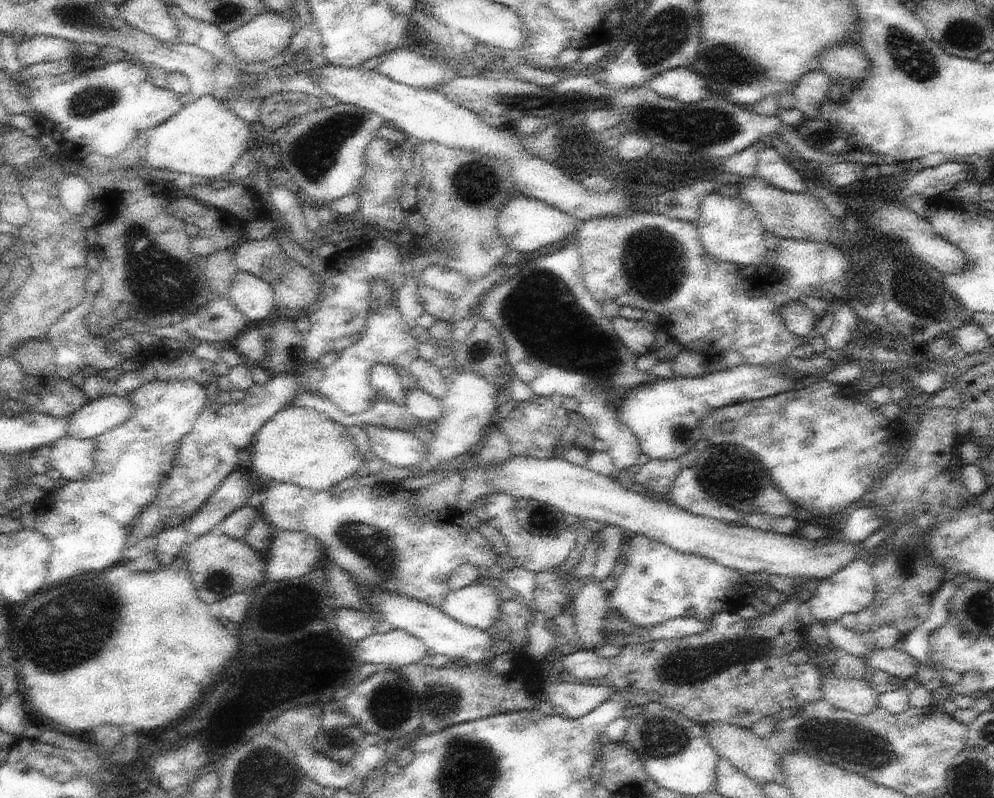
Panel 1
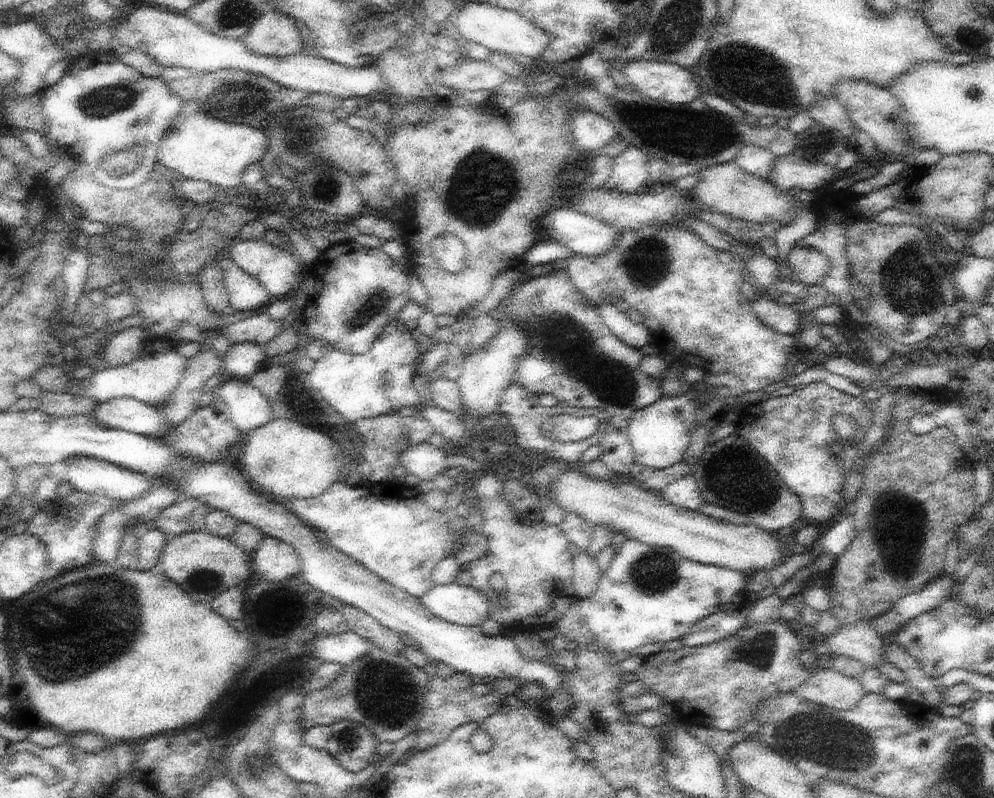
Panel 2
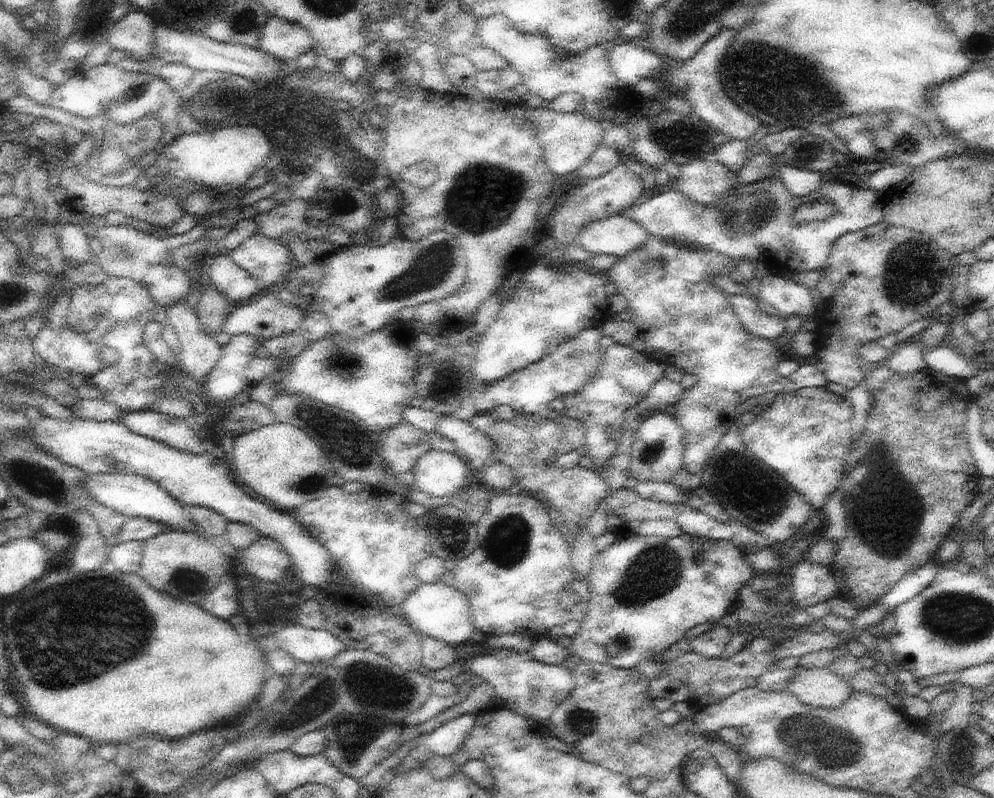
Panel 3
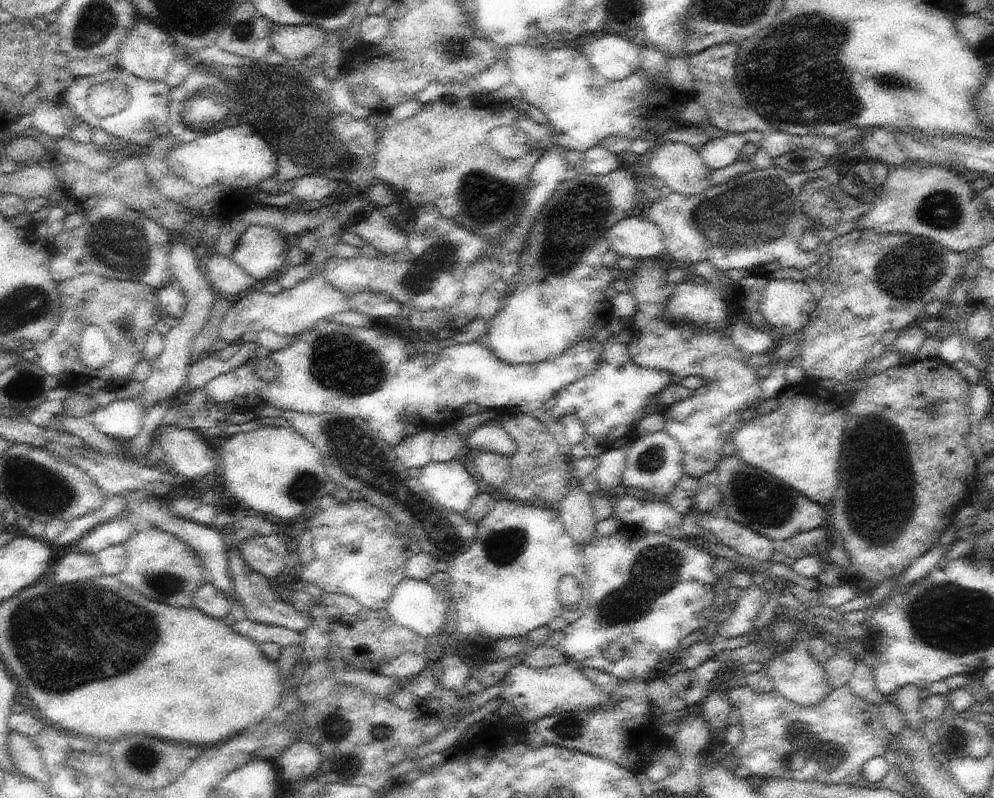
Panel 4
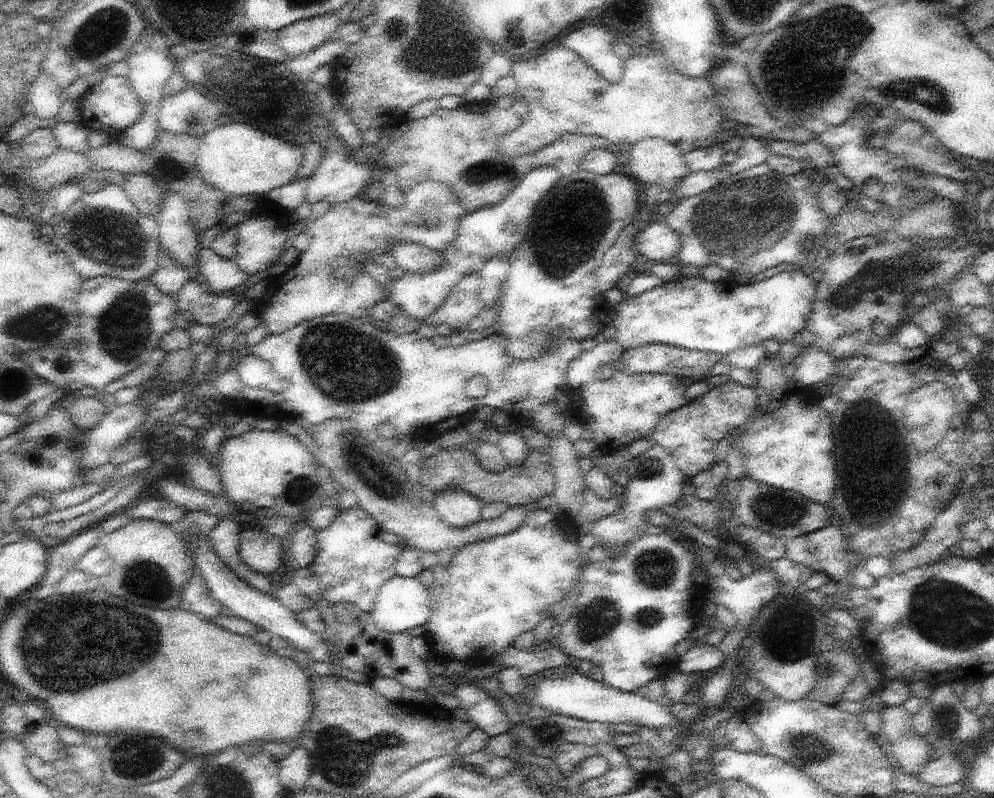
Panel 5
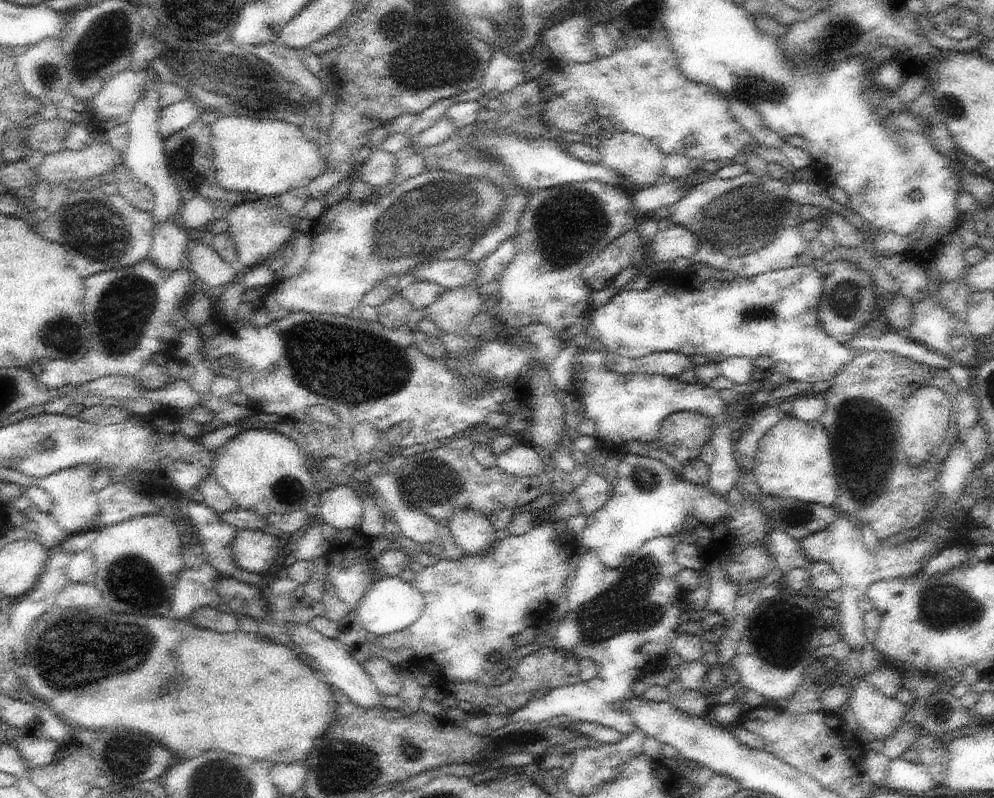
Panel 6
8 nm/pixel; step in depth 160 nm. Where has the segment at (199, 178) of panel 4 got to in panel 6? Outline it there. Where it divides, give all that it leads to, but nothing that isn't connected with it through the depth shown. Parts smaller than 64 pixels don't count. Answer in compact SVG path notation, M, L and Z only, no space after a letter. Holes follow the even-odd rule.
M220 118L212 128L212 164L218 184L227 191L279 197L283 192L306 187L327 169L327 162L319 151L319 144L304 137L294 123L266 120L266 118Z

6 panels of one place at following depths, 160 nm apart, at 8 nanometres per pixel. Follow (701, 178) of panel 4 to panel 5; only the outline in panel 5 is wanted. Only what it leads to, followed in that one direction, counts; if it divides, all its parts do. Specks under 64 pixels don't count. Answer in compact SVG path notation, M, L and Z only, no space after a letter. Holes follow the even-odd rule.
M650 137L641 140L634 146L631 146L630 162L626 170L636 180L646 182L648 184L660 184L663 189L674 191L686 178L693 172L687 163L687 156L676 146L668 142L666 139Z

